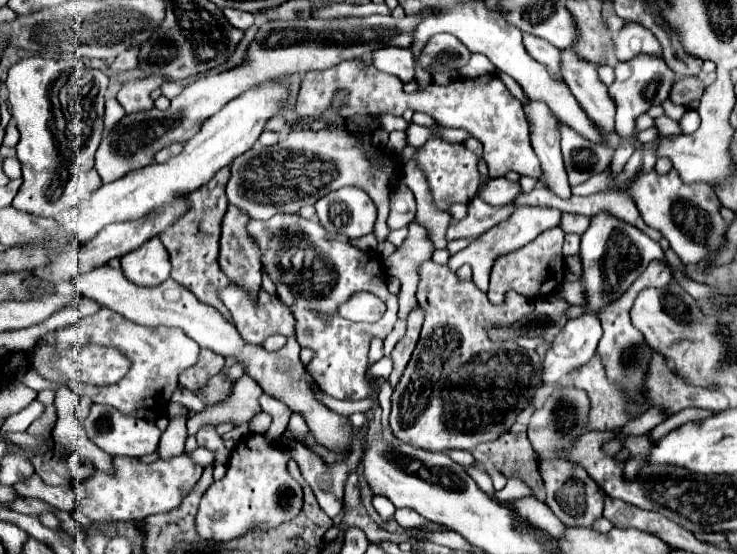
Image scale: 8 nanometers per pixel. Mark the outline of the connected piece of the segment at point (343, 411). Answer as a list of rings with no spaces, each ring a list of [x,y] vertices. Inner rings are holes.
[[[316,393],[316,397],[328,405],[332,411],[340,413],[340,415],[352,415],[352,413],[358,413],[358,411],[370,411],[372,409],[372,403],[366,399],[366,401],[338,401],[338,399],[332,399],[328,397],[326,393]]]

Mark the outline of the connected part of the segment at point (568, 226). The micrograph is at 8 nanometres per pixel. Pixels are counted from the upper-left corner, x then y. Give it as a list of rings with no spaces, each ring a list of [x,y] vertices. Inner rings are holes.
[[[564,213],[560,227],[562,227],[566,233],[584,233],[584,231],[588,229],[588,223],[590,223],[588,217],[572,215],[572,213]]]

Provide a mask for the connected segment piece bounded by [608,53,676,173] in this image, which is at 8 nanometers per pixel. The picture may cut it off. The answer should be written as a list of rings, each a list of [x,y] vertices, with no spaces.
[[[640,53],[630,61],[618,61],[614,71],[616,71],[616,79],[608,87],[608,93],[616,103],[616,131],[624,139],[614,153],[612,173],[620,173],[622,167],[626,165],[628,157],[634,153],[634,145],[630,139],[630,137],[634,137],[634,119],[638,115],[646,113],[648,105],[660,105],[664,99],[668,99],[670,89],[676,81],[676,73],[672,73],[672,69],[666,65],[666,61],[662,61],[660,55],[646,55],[646,53]]]

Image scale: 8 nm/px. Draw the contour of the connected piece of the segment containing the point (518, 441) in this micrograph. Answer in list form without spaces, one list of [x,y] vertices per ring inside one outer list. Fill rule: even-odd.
[[[516,423],[510,431],[502,433],[498,441],[478,445],[472,455],[486,469],[498,469],[506,477],[522,479],[534,491],[534,495],[544,501],[546,493],[538,463],[534,459],[534,449],[526,435],[526,425]]]

